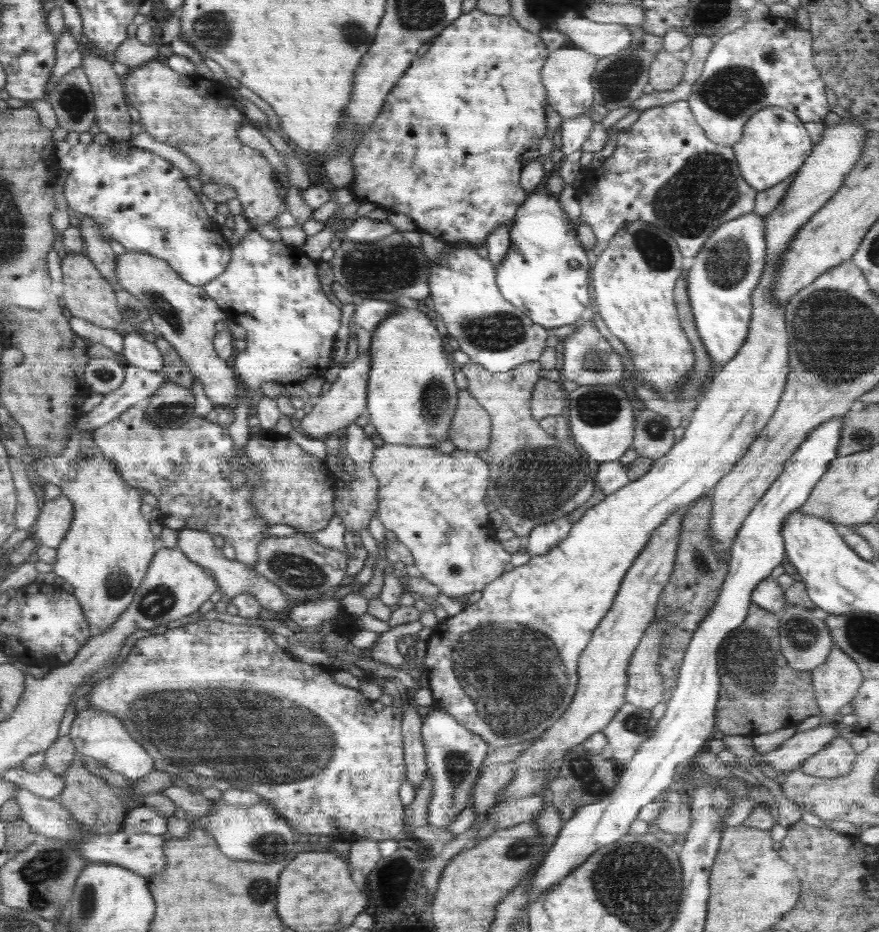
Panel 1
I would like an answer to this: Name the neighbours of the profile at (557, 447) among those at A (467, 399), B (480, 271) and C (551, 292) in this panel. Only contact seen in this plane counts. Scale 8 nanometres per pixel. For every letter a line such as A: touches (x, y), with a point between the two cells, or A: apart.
A: touches (490, 417)
B: touches (502, 371)
C: apart

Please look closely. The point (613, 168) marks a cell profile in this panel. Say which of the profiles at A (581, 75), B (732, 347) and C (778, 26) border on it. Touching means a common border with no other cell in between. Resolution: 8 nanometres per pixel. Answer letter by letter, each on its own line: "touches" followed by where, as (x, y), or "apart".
A: apart
B: touches (716, 228)
C: touches (701, 127)

